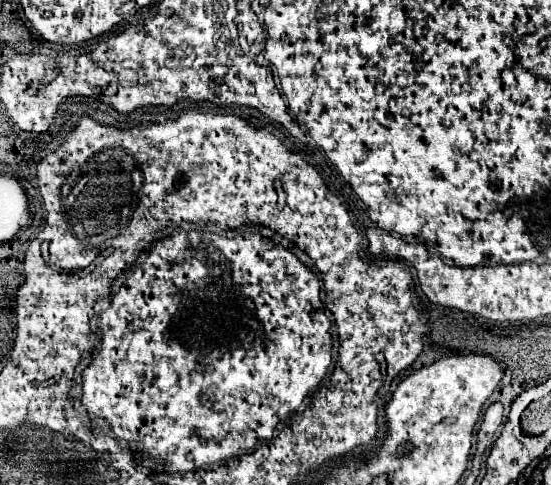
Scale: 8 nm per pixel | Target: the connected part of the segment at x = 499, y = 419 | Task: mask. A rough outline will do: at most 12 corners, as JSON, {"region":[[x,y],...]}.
{"region":[[503,405],[487,407],[479,431],[493,437],[503,425]]}

